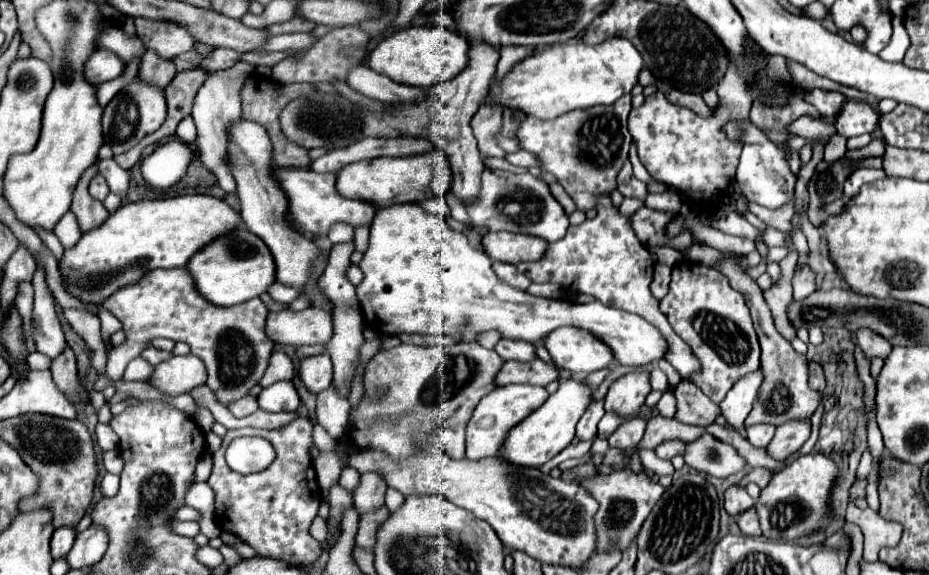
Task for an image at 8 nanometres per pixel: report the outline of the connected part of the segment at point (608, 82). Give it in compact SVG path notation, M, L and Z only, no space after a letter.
M607 39L599 47L559 43L515 63L501 81L491 83L483 103L493 101L537 119L555 119L575 109L613 105L619 97L631 93L641 69L643 57L627 39Z

